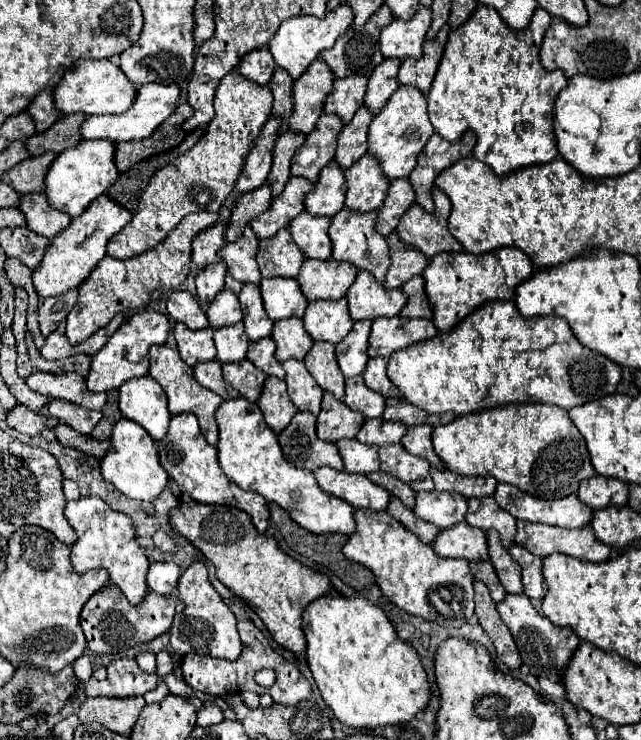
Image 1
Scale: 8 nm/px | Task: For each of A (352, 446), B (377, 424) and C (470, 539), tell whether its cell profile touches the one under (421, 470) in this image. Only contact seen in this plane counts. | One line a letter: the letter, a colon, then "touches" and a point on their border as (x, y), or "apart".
A: touches (379, 459)
B: touches (389, 444)
C: apart

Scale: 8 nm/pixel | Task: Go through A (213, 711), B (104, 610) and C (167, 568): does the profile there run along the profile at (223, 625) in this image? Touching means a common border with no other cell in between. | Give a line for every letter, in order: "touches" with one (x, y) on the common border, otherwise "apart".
A: apart
B: touches (172, 620)
C: touches (177, 582)

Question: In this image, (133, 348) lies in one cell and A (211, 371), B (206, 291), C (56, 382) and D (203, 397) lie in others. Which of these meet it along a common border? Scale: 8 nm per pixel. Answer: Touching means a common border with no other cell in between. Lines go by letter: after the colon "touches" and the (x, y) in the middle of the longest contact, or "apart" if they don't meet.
A: apart
B: apart
C: touches (93, 391)
D: touches (148, 355)

